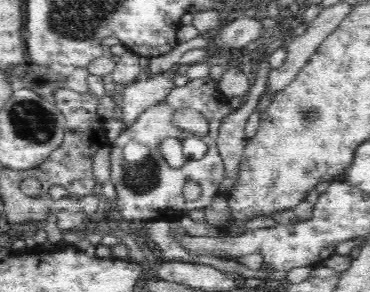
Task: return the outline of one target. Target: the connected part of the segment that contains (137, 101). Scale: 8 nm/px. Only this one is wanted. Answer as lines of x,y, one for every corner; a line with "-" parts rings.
165,72
157,74
156,77
127,84
122,93
124,99
121,120
130,126
145,109
165,102
176,87
171,77
171,72

